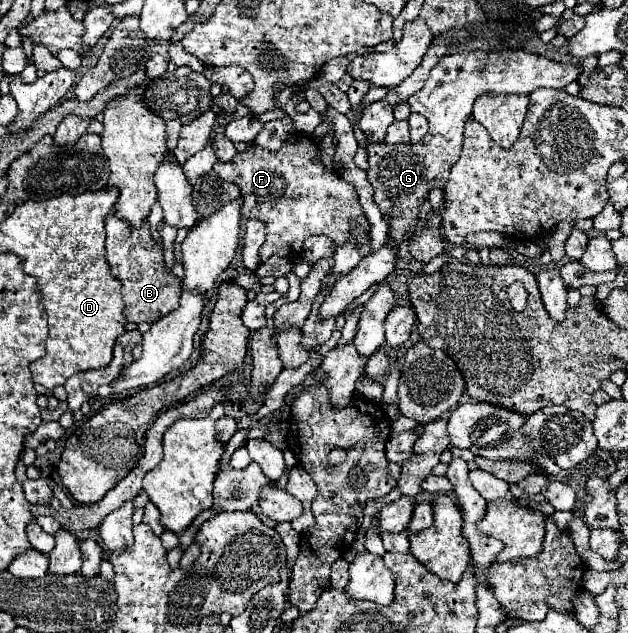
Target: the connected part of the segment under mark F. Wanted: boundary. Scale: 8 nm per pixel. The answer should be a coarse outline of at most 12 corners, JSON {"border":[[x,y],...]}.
{"border":[[301,132],[249,144],[213,172],[267,224],[261,262],[313,234],[341,246],[369,220]]}

